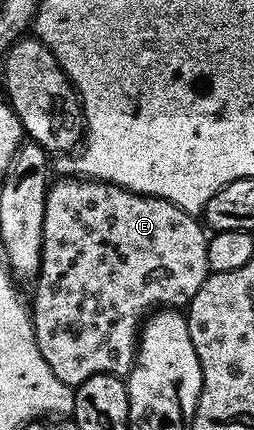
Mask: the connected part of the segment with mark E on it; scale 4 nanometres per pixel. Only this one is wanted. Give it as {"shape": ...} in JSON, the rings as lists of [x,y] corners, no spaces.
{"shape":[[[63,176],[60,182],[50,183],[45,200],[45,224],[43,225],[43,251],[39,265],[39,277],[33,283],[35,299],[30,299],[31,322],[35,325],[35,339],[39,355],[53,368],[53,376],[72,388],[79,386],[94,374],[118,374],[127,376],[135,363],[135,351],[139,341],[141,323],[149,312],[156,308],[183,308],[197,296],[197,288],[207,278],[207,239],[208,231],[198,217],[185,212],[177,204],[164,198],[154,198],[148,194],[138,194],[123,186],[114,186],[112,182],[101,182],[98,178],[82,176]]]}

